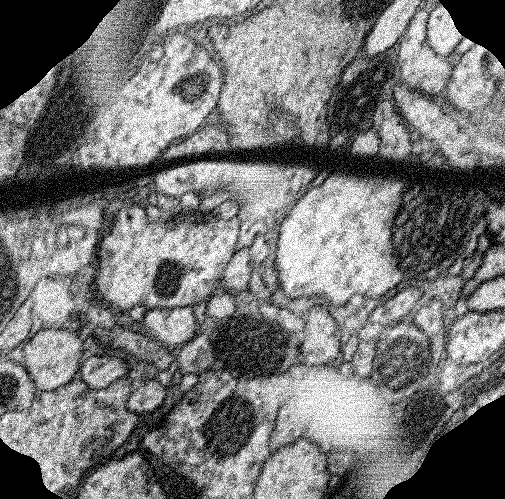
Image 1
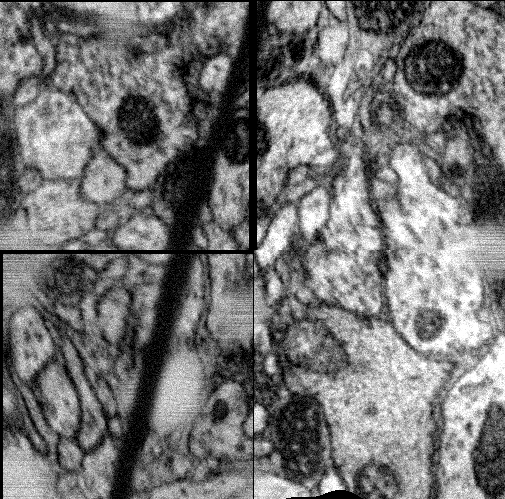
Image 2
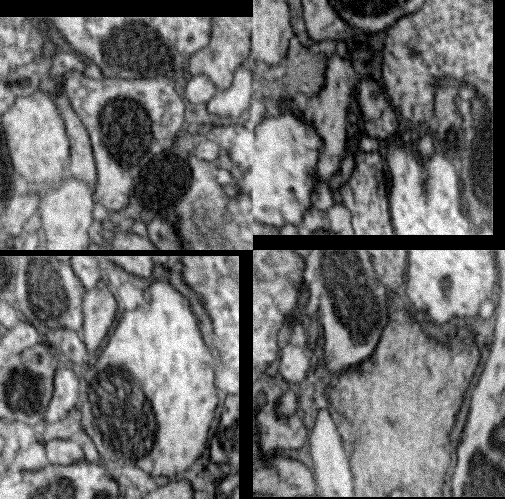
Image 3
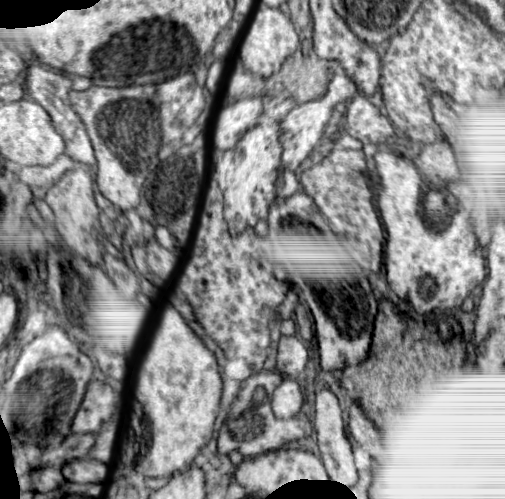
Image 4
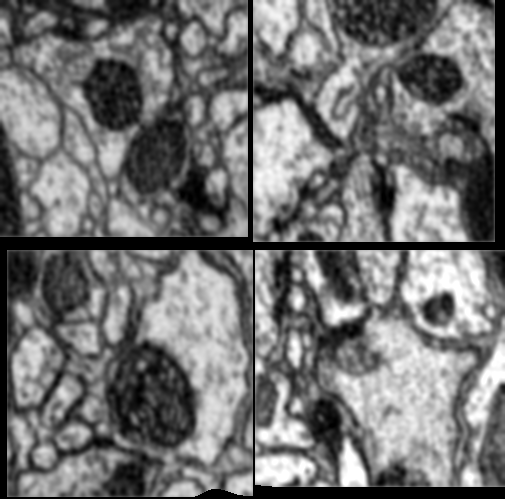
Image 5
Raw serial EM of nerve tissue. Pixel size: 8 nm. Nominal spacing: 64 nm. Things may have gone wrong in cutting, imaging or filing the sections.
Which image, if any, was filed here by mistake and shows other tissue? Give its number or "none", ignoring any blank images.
none

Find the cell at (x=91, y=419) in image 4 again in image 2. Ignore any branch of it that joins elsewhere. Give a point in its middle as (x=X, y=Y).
(x=61, y=409)

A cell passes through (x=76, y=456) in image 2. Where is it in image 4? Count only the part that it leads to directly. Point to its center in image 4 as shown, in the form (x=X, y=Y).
(x=44, y=481)

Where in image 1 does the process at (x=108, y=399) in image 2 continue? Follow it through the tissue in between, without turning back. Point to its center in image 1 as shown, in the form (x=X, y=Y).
(x=471, y=265)

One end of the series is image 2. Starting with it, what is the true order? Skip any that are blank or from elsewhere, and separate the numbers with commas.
2, 1, 5, 3, 4

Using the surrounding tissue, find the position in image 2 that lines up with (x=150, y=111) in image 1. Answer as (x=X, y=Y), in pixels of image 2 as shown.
(x=439, y=275)

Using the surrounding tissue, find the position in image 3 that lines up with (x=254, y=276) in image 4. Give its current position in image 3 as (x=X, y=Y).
(x=279, y=284)

